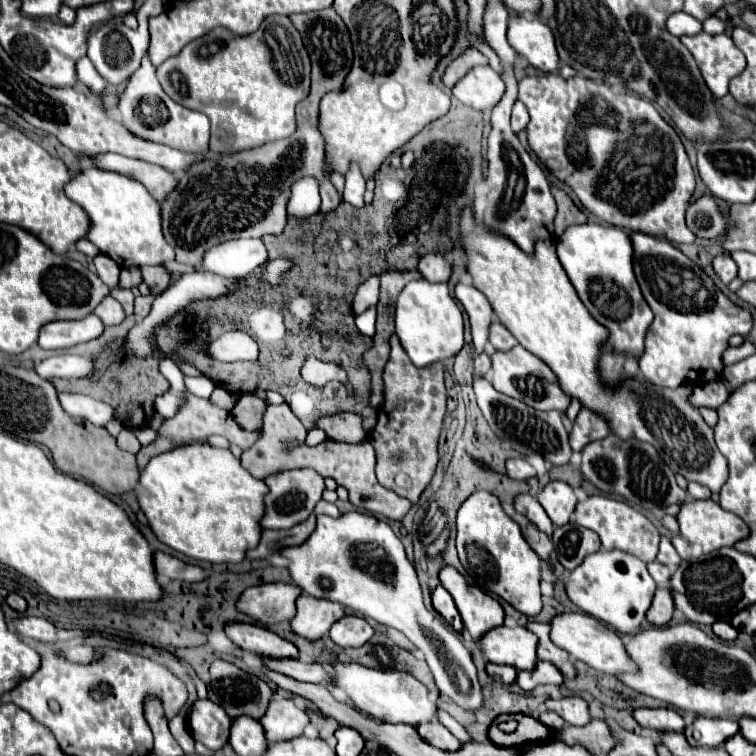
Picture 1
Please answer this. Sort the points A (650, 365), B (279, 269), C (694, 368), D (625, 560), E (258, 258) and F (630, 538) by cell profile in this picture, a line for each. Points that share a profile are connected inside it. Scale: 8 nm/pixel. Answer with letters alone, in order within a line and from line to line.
A C
B
D
E
F

